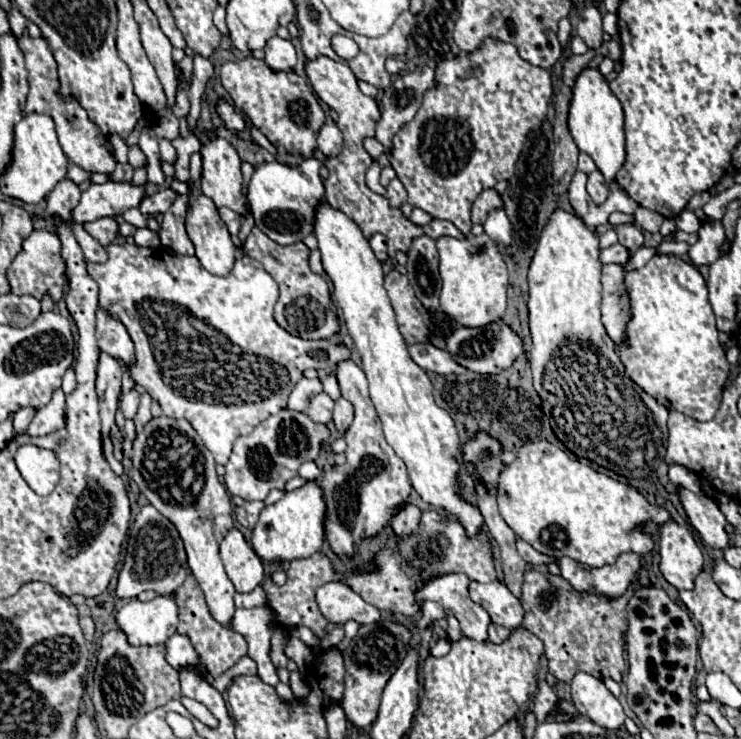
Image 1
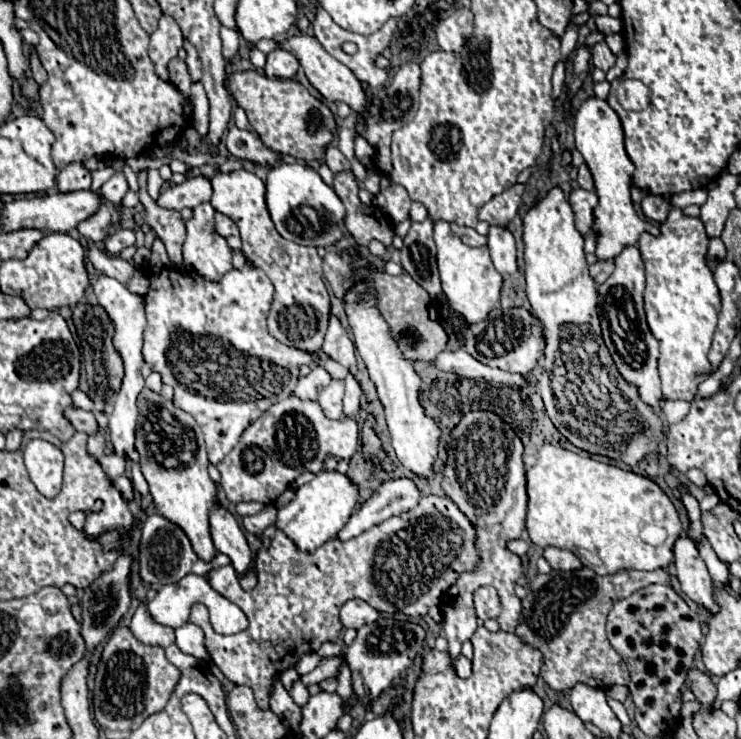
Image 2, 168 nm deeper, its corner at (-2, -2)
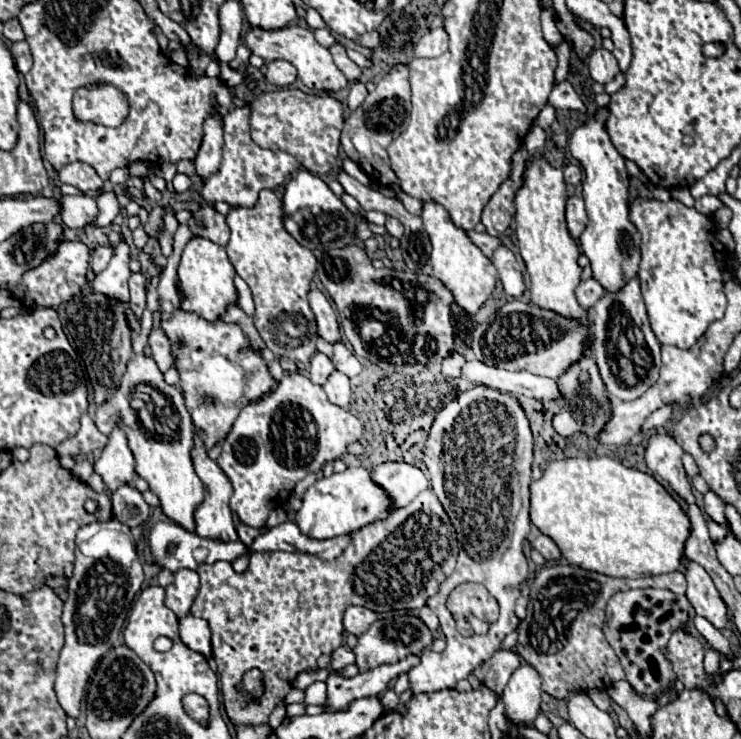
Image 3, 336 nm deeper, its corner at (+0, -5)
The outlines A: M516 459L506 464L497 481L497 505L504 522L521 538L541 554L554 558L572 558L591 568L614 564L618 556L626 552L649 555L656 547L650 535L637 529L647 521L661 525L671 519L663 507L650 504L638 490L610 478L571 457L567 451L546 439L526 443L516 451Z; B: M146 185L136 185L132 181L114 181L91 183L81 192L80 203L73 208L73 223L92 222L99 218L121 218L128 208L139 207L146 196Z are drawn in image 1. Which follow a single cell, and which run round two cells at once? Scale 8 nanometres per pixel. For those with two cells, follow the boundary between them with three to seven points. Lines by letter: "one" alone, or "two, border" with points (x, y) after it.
A: one
B: one

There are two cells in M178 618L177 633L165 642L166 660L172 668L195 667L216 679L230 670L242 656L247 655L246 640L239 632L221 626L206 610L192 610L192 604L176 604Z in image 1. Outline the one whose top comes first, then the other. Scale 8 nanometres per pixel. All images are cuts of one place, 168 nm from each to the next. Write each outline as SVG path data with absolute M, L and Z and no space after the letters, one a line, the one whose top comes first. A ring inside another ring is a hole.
M176 604L178 618L177 633L188 636L194 651L198 653L200 670L216 679L230 670L242 656L247 655L246 640L239 632L221 626L206 610L192 610L192 604Z
M174 633L174 635L165 642L165 648L166 660L172 668L178 671L186 667L200 668L198 653L194 651L194 647L192 647L188 636Z

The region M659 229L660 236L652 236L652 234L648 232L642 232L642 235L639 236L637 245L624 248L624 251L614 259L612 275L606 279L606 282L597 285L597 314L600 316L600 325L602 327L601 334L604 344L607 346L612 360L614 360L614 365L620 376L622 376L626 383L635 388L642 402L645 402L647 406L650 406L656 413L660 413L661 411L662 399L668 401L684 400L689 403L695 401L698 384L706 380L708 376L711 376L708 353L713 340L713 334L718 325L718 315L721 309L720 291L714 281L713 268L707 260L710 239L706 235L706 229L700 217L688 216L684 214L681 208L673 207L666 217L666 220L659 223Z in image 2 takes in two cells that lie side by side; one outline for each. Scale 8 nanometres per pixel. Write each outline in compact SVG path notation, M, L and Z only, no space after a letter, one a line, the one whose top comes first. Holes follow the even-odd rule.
M673 207L666 220L659 223L659 229L660 236L642 232L637 242L645 269L644 309L648 327L659 342L658 371L663 399L691 403L695 401L698 384L711 376L708 353L718 325L721 296L707 260L710 239L700 217L688 216L681 208Z
M637 245L627 246L624 251L614 259L612 275L603 284L597 285L597 314L600 316L601 334L609 354L614 360L618 373L638 392L642 402L653 409L656 413L661 411L661 400L663 399L661 381L659 378L659 342L648 327L644 309L643 292L645 290L645 269Z

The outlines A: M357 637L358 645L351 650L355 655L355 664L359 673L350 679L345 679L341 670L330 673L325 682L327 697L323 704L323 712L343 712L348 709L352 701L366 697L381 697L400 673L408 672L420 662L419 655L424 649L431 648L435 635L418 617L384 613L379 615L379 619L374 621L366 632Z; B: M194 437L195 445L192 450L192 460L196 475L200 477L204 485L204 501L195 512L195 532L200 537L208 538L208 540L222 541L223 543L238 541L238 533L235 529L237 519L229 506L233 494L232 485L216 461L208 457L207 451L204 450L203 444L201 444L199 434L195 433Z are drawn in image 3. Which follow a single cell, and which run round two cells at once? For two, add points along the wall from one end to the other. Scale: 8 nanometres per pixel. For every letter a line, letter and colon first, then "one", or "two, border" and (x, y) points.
A: two, border (418, 656), (416, 654), (408, 655), (395, 663), (381, 664), (376, 668), (359, 673)
B: one

